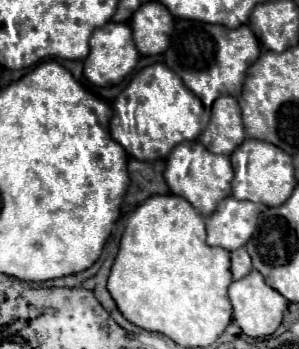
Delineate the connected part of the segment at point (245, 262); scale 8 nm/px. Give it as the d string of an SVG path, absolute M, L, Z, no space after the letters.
M238 248L232 252L232 274L234 280L240 280L242 276L246 276L252 270L252 260L246 252L246 248Z

